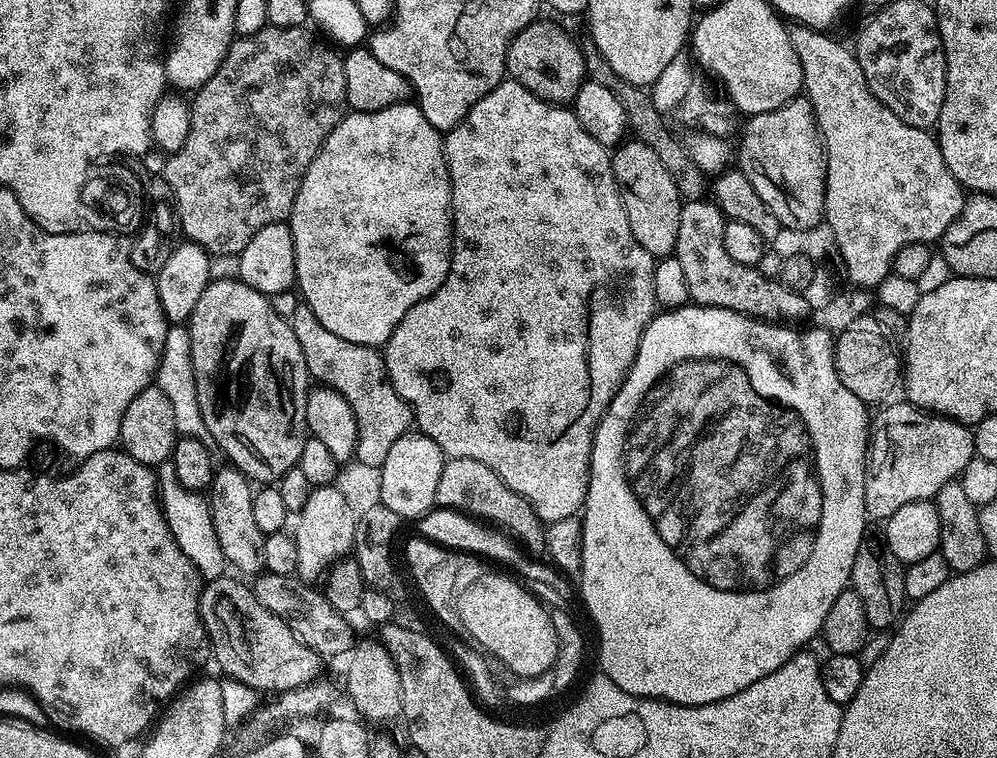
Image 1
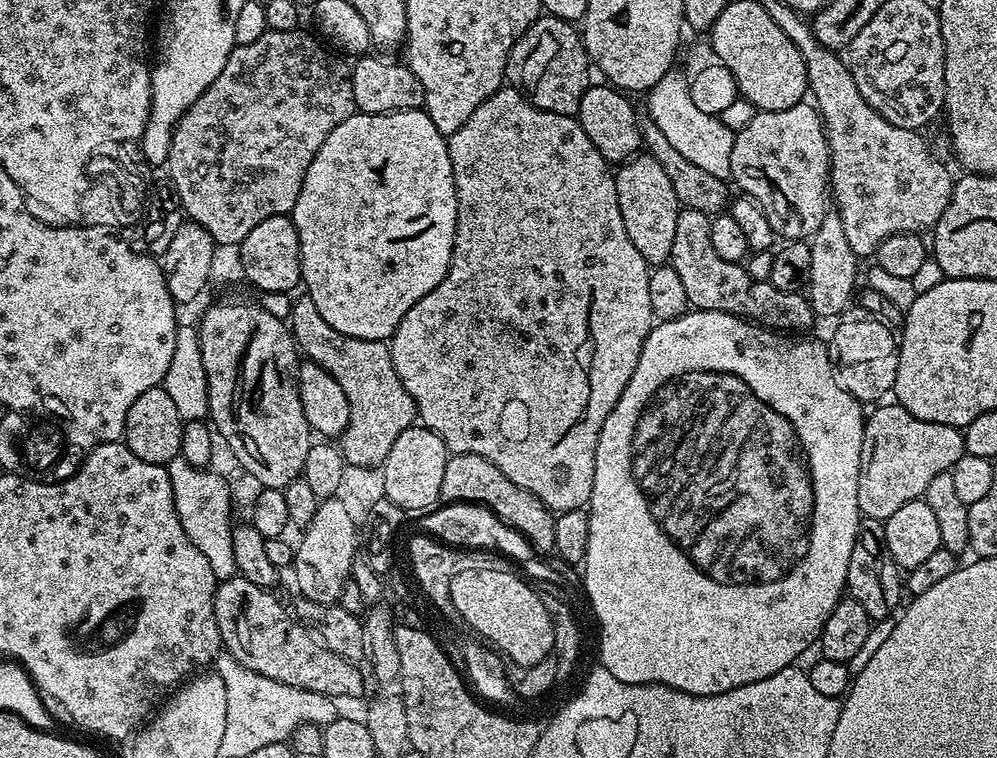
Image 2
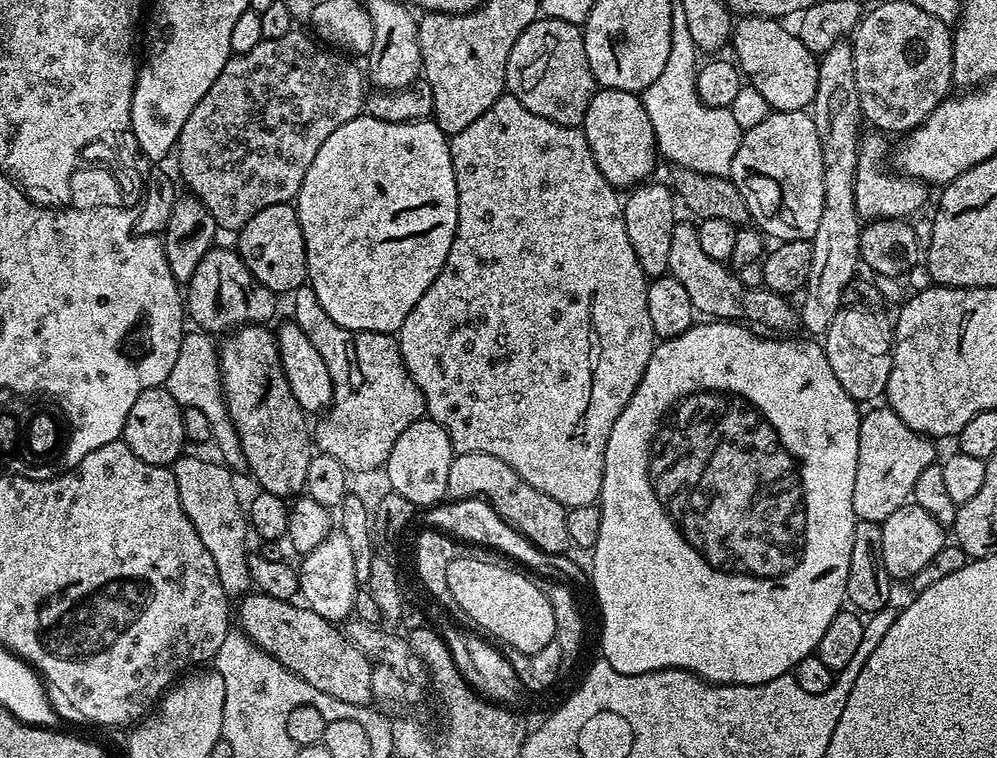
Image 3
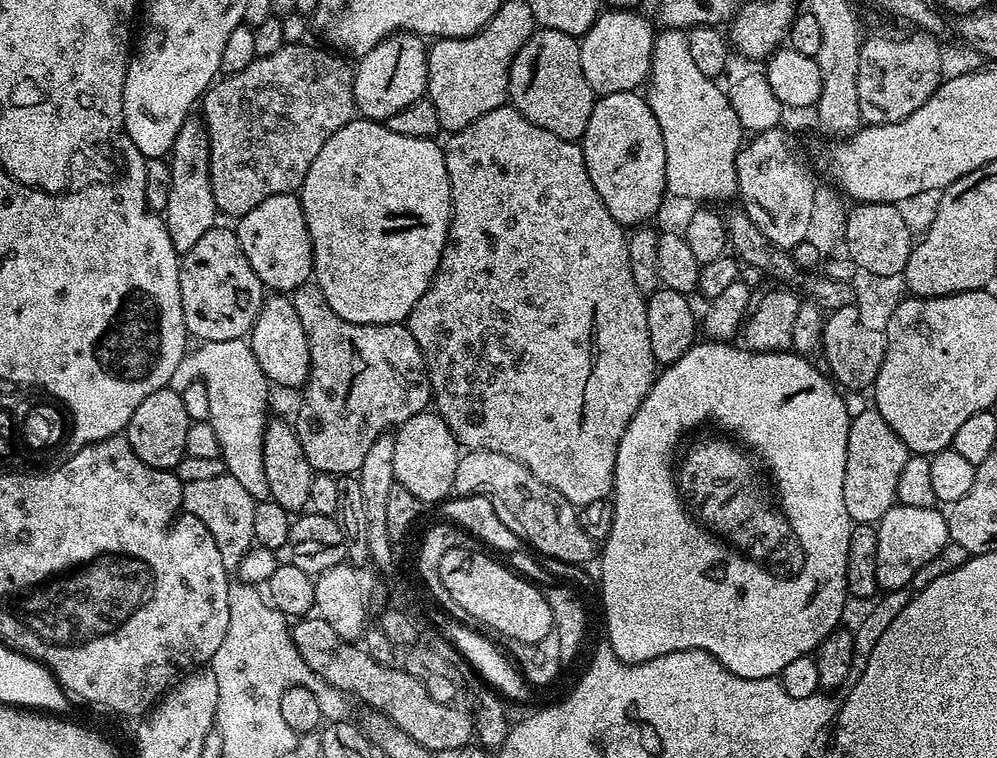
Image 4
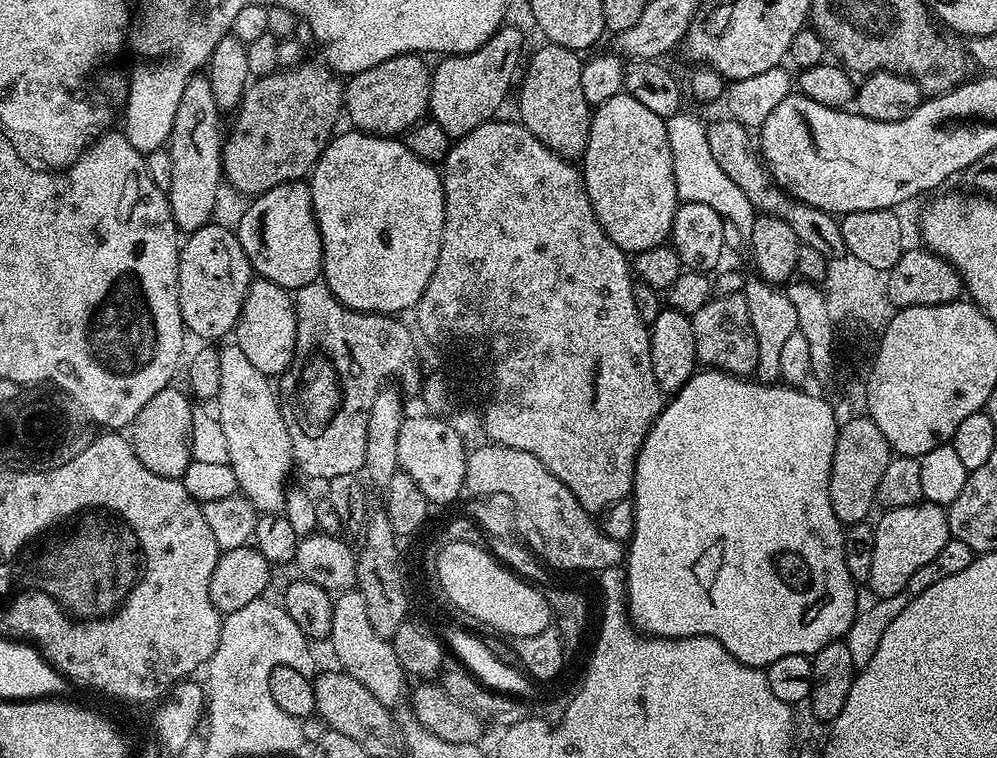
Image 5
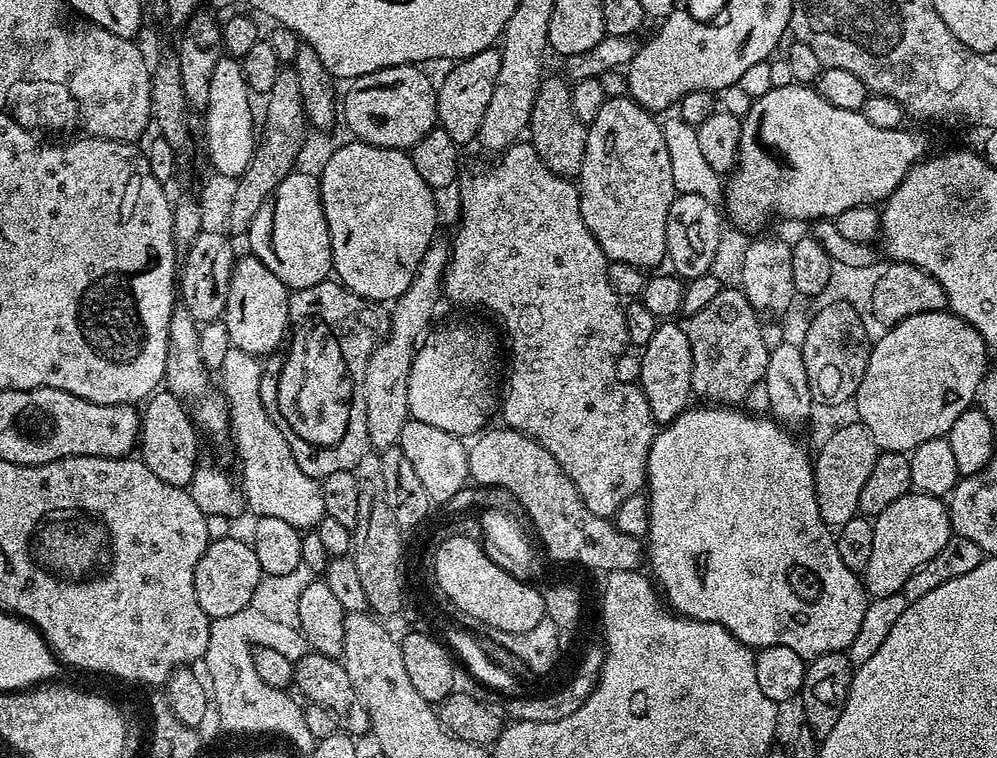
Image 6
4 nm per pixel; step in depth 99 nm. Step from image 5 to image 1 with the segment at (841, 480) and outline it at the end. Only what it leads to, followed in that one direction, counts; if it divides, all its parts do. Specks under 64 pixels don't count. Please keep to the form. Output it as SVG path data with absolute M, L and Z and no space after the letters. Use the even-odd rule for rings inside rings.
M891 404L881 407L871 421L870 451L864 473L866 513L879 522L887 522L894 510L906 506L906 502L932 500L942 486L963 474L976 455L969 425L926 412L915 404Z

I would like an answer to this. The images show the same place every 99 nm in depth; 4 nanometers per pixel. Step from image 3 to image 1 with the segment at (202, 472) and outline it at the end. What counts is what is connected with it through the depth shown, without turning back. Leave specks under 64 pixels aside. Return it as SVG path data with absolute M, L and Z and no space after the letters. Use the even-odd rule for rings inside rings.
M171 462L159 465L158 495L160 509L164 511L164 518L170 526L170 534L174 534L182 554L186 554L186 558L190 558L192 565L200 571L201 577L205 581L209 581L225 575L226 561L222 554L222 546L218 546L218 534L214 534L214 522L209 501L203 495L190 492L179 484L178 478L175 476L175 466Z

